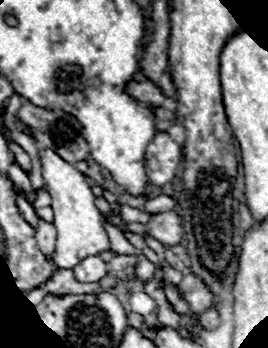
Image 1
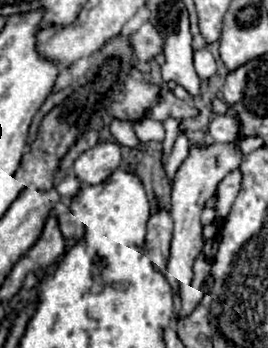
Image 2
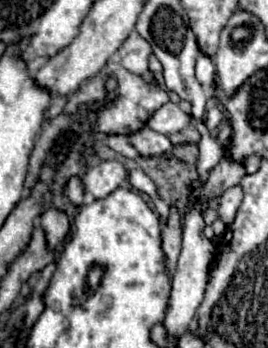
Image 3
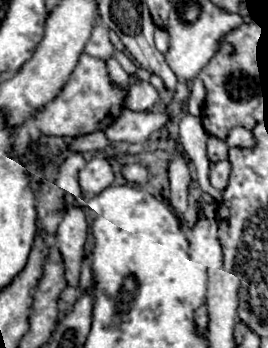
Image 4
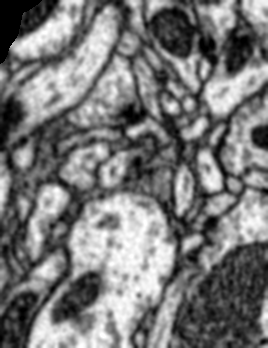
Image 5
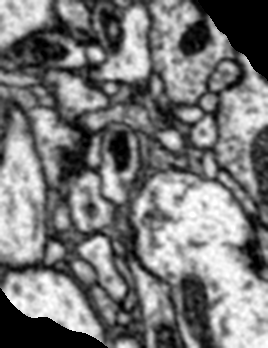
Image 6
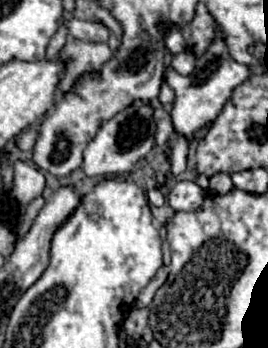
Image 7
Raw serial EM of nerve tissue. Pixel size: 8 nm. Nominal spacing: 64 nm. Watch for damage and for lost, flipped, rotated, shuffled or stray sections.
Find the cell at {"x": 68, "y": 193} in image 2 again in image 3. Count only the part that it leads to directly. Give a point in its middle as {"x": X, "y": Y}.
{"x": 75, "y": 190}

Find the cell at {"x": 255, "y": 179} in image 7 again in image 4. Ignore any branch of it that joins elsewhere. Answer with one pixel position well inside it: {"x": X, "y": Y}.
{"x": 237, "y": 138}

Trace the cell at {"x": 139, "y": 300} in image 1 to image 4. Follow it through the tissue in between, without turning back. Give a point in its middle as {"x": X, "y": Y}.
{"x": 161, "y": 38}

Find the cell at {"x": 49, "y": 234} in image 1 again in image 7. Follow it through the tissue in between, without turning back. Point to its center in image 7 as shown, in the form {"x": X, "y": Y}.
{"x": 186, "y": 196}

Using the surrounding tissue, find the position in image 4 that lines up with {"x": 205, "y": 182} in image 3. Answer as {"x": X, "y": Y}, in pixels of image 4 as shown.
{"x": 197, "y": 157}

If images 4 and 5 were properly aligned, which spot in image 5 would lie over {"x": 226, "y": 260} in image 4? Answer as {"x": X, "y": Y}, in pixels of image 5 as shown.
{"x": 202, "y": 283}

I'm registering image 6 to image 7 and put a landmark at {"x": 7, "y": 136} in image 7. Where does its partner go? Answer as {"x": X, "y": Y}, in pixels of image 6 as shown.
{"x": 43, "y": 240}

